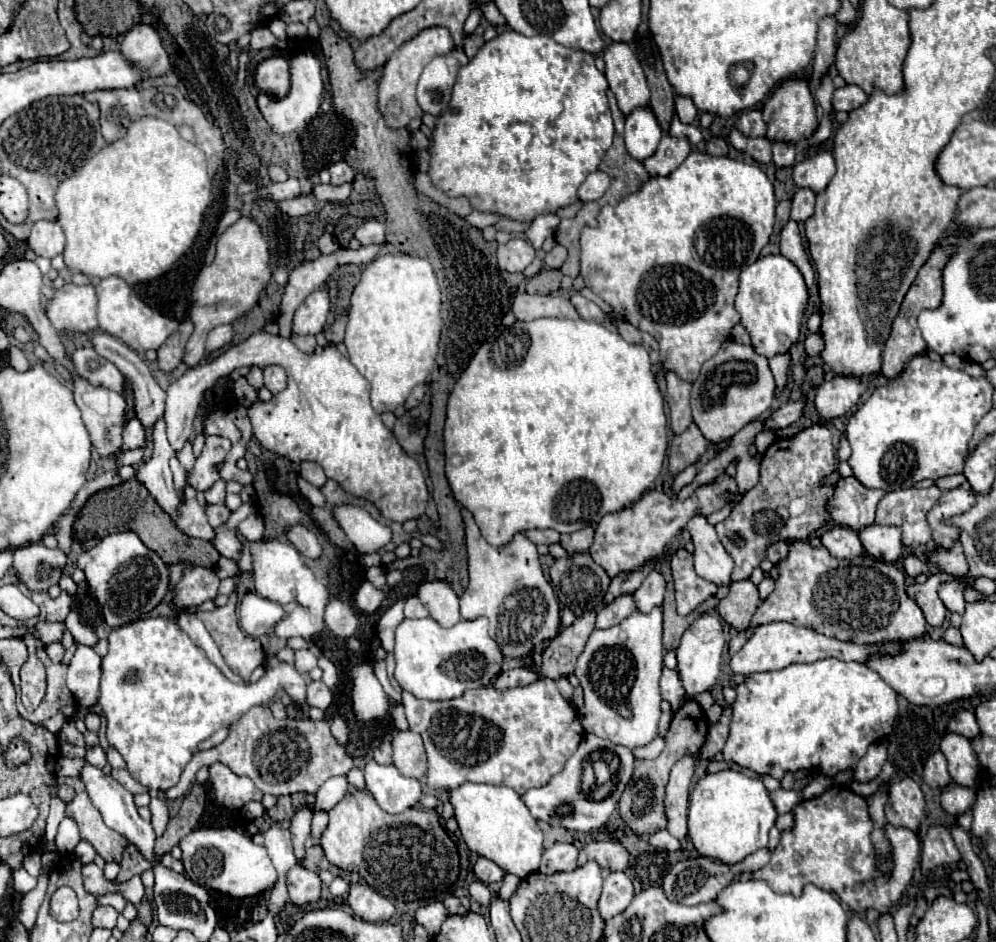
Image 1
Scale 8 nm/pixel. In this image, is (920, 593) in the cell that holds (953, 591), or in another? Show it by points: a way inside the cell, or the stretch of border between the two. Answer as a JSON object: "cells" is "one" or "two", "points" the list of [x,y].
{"cells":"two","points":[[947,610],[938,594],[938,590],[944,582],[951,582],[957,579]]}

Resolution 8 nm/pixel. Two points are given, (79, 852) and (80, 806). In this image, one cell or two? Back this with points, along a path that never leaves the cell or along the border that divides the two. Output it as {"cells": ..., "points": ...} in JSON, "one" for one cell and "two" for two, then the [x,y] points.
{"cells":"two","points":[[81,840],[89,842],[94,847],[94,850],[97,852],[98,856]]}

